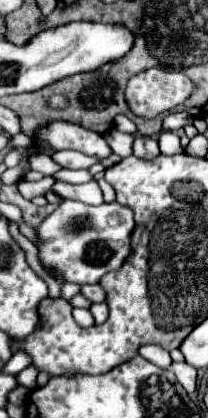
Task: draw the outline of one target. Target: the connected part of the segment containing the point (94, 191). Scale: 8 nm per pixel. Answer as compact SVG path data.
M95 180L87 184L67 184L67 182L55 182L53 192L69 198L69 200L79 200L83 204L103 204L103 192Z

